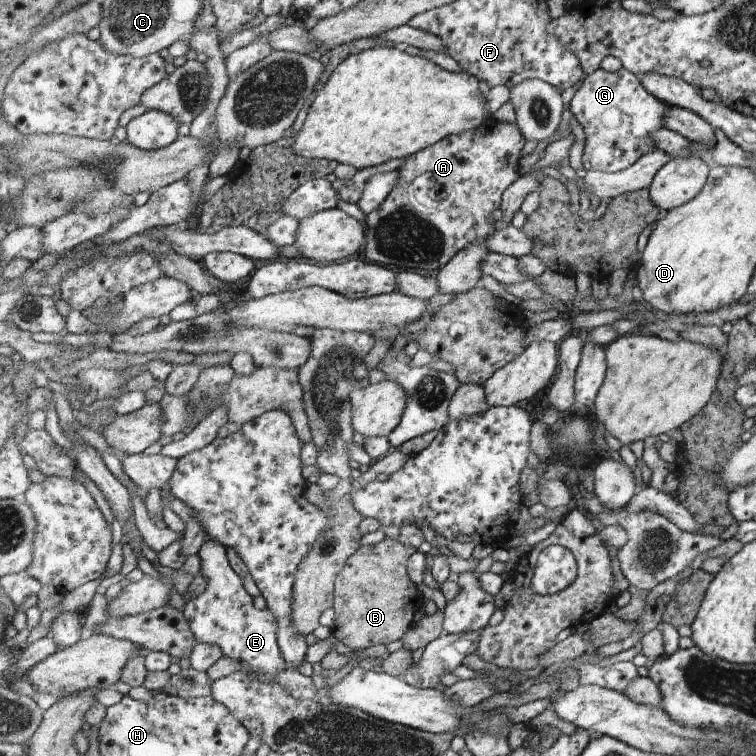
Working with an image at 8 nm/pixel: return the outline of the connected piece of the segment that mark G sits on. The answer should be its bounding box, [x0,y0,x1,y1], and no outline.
[571,67,669,173]

